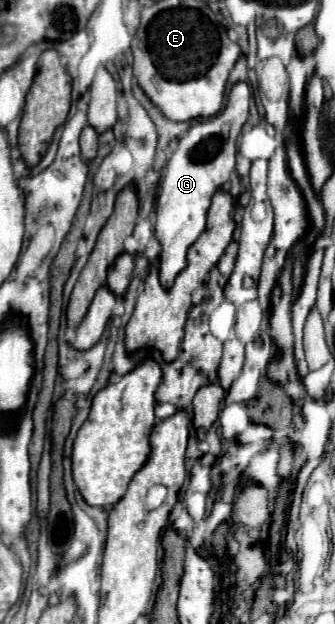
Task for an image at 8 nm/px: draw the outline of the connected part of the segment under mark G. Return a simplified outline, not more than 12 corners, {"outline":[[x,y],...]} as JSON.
{"outline":[[250,89],[196,121],[166,163],[156,201],[164,289],[206,229],[236,167]]}

